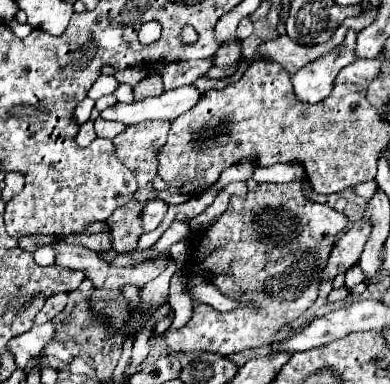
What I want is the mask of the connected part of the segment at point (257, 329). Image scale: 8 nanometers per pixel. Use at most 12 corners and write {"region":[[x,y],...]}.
{"region":[[259,183],[195,231],[185,277],[239,305],[161,341],[265,347],[317,299],[347,217]]}

